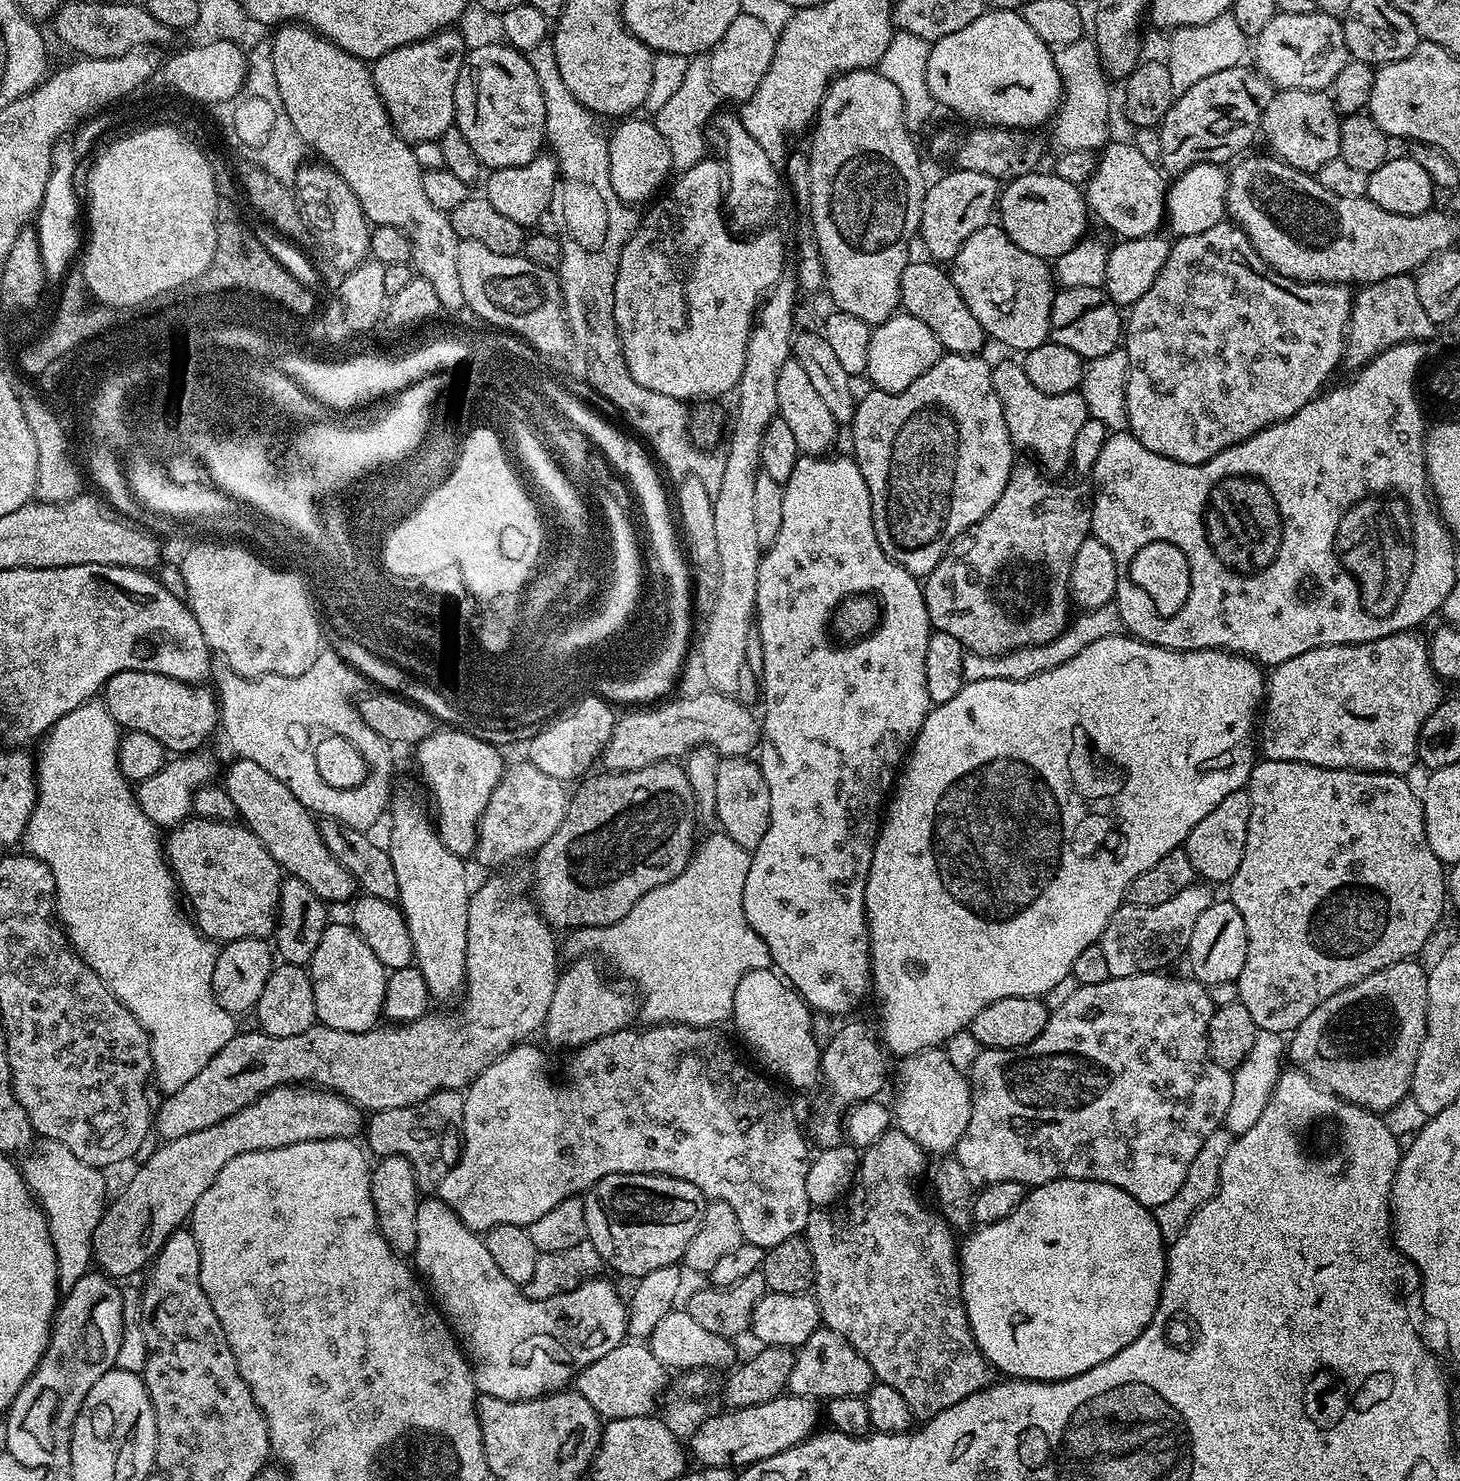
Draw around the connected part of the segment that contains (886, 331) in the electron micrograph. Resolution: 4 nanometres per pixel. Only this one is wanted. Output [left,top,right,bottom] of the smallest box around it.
[866,311,942,392]

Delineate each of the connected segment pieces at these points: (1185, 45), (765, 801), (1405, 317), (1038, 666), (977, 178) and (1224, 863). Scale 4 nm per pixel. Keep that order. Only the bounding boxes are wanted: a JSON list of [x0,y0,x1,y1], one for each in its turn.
[[1166,14,1250,94],[715,756,770,848],[1346,275,1438,362],[962,603,1121,682],[918,167,1002,262],[1182,790,1250,885]]

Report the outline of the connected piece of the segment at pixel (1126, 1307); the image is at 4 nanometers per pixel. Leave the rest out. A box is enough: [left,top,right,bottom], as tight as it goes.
[959,1180,1166,1380]

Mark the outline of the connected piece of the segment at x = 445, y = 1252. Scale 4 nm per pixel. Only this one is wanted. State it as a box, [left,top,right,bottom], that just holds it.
[412,1196,629,1401]

